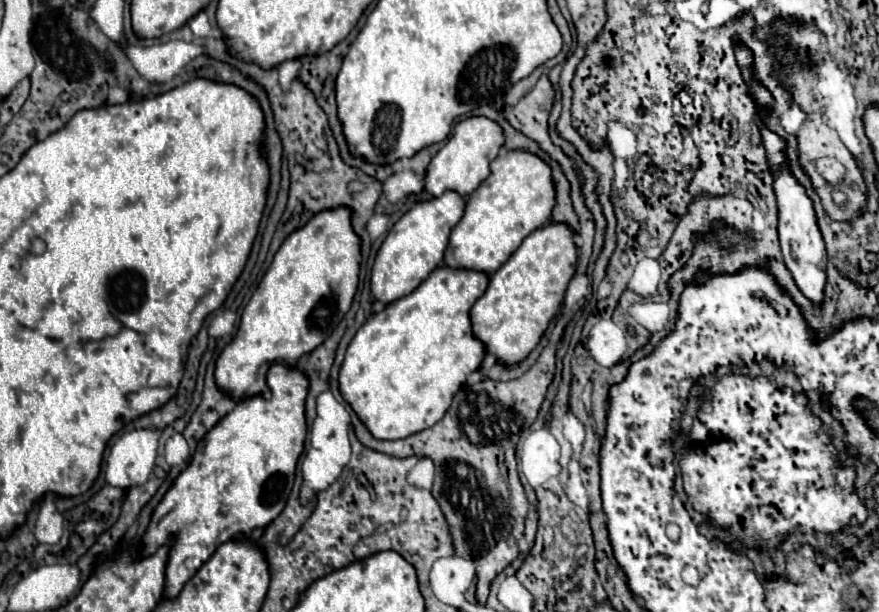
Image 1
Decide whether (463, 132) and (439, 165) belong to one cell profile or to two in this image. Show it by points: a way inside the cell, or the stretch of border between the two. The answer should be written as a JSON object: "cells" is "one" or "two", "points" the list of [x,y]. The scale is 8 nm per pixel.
{"cells":"one","points":[[460,143]]}

